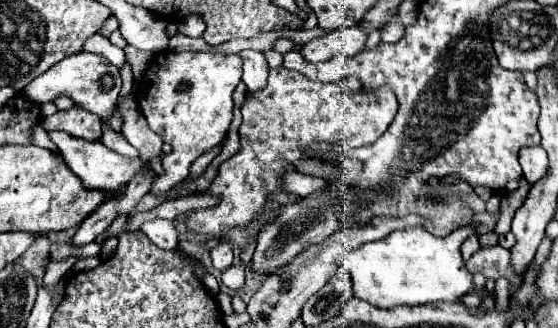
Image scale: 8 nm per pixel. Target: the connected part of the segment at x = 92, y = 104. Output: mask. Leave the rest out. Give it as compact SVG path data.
M82 53L82 55L72 55L62 59L62 63L56 63L50 71L46 71L44 75L40 75L38 79L34 79L34 83L30 83L30 87L26 87L24 95L30 95L30 99L38 101L38 103L46 103L46 101L54 101L56 97L70 97L72 101L76 101L76 105L82 105L82 109L98 115L102 119L102 143L106 147L110 147L112 151L118 151L120 155L138 155L138 151L126 141L126 137L122 133L116 133L110 125L108 119L112 117L114 109L116 109L116 101L122 89L122 79L118 69L104 59L102 55L94 55L94 53Z

